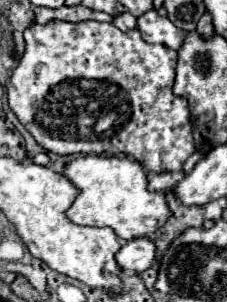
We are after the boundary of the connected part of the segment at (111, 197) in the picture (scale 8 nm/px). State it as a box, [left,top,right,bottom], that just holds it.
[64,156,170,240]

